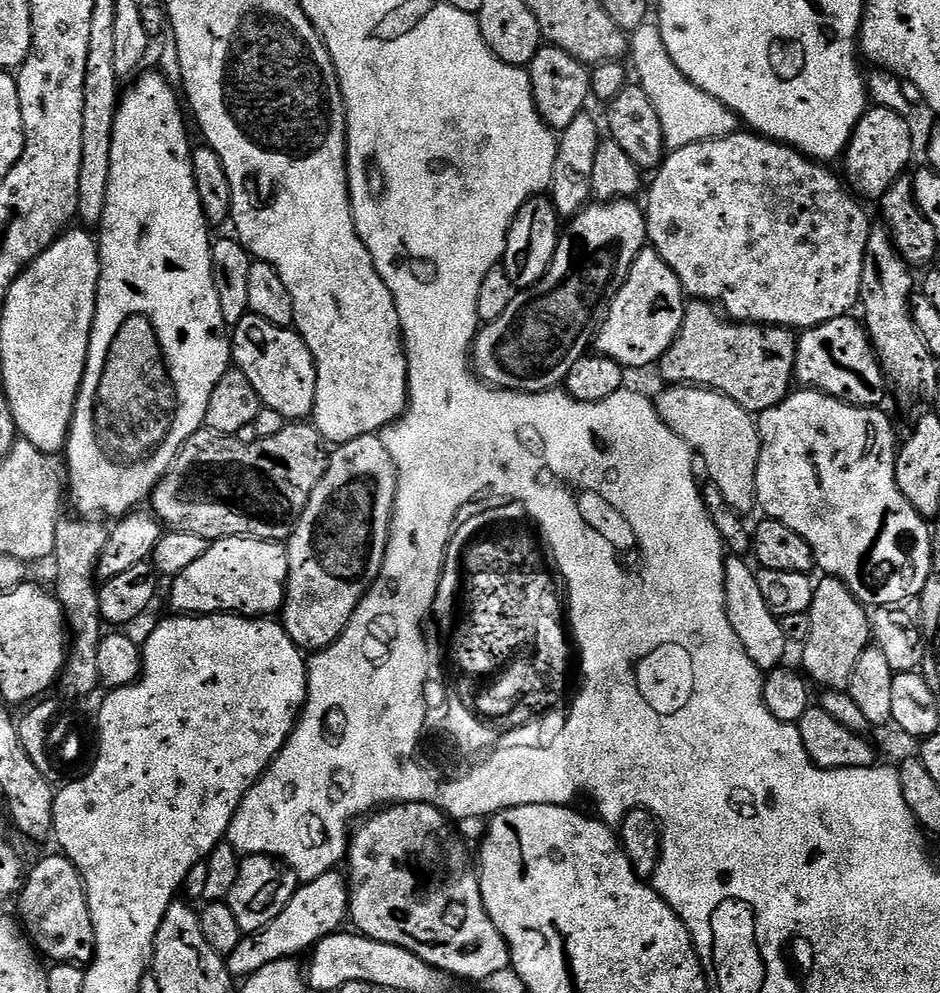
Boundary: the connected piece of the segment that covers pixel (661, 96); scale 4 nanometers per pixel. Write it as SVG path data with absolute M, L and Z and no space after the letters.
M645 22L630 33L631 60L635 79L644 88L661 119L664 143L669 149L675 150L682 146L731 136L741 127L740 117L734 115L722 102L694 86L694 82L687 80L682 70L674 66L674 58L668 56L666 42L660 40L659 23Z

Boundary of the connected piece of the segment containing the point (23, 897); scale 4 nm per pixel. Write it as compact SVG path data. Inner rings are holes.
M55 855L44 856L33 868L27 869L18 893L18 920L41 957L49 956L49 961L58 964L87 966L92 963L94 941L88 899L84 893L84 880L67 856Z

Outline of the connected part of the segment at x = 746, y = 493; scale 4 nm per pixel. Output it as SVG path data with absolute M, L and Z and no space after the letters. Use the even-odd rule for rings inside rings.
M674 384L663 389L660 397L655 397L654 410L660 420L687 442L697 457L704 459L704 468L708 471L707 479L722 490L722 498L730 502L736 512L747 514L751 508L757 507L756 475L758 474L758 454L760 453L760 430L753 413L746 411L738 402L726 398L713 388L698 388L694 384Z

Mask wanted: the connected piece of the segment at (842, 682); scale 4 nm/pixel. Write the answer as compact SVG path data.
M824 576L814 584L814 598L807 610L810 618L810 634L802 646L804 652L804 668L802 672L813 685L820 684L821 689L847 689L850 674L854 674L854 666L858 666L858 658L862 658L864 651L870 646L870 612L865 605L845 586L842 580L835 576Z

